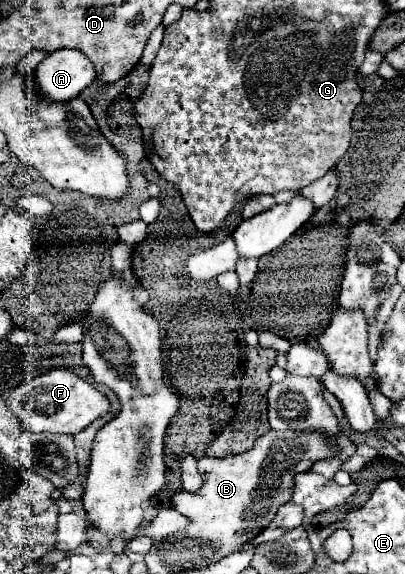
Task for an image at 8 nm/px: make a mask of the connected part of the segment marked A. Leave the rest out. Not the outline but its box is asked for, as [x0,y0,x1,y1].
[35,50,95,102]

